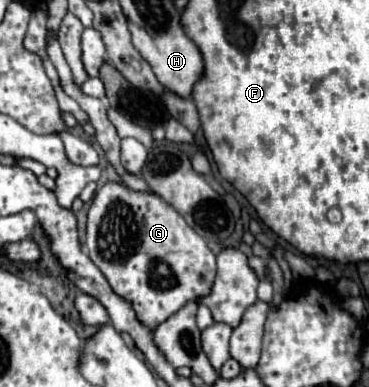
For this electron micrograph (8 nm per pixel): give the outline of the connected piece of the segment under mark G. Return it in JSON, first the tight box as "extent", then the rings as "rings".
{"extent":[87,182,215,330],"rings":[[[107,182],[93,198],[87,216],[87,254],[103,272],[113,292],[131,304],[137,320],[149,330],[155,330],[187,302],[205,298],[215,280],[215,254],[207,248],[205,238],[201,238],[163,198],[135,192],[121,182]]]}

